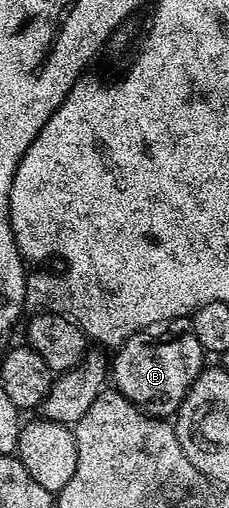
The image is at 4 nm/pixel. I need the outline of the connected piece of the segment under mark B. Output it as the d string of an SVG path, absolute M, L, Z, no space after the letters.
M173 322L171 327L172 331L164 331L168 329L160 329L155 333L148 329L137 331L135 335L120 344L115 352L115 355L117 354L116 360L112 359L110 363L110 379L111 382L116 382L113 383L115 390L123 393L141 411L157 417L175 416L176 410L182 405L182 401L190 389L190 385L194 385L194 381L206 366L206 360L204 360L206 352L198 341L198 337L194 337L194 333L190 329L186 329L183 322Z

